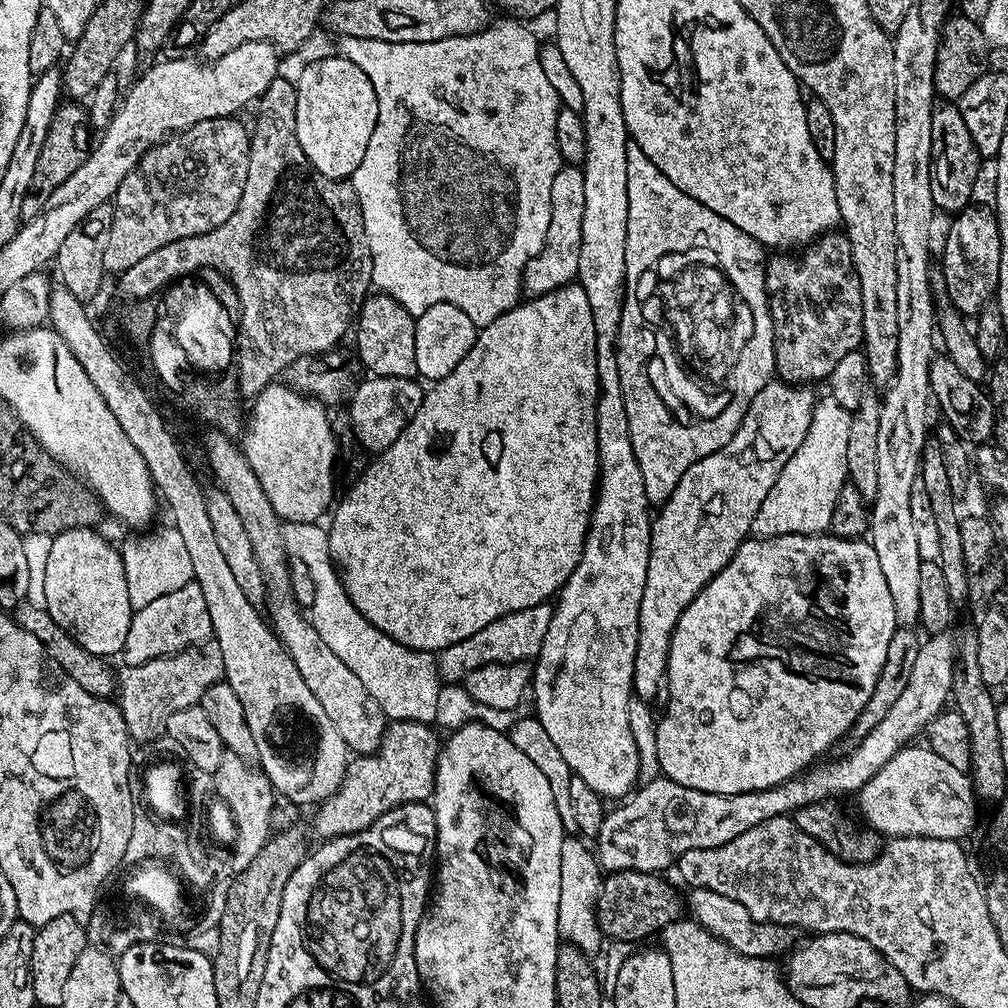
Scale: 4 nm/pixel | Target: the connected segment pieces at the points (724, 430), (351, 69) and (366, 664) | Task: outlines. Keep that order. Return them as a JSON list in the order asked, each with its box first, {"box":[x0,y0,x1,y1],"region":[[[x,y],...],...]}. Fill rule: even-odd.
[{"box":[616,142,776,506],"region":[[[631,142],[626,146],[626,190],[628,191],[626,282],[624,283],[622,322],[616,339],[618,378],[622,382],[622,398],[626,402],[626,418],[630,422],[630,442],[634,442],[634,458],[638,458],[638,466],[642,466],[642,482],[646,484],[646,498],[649,505],[659,506],[668,501],[670,494],[674,494],[674,486],[678,486],[678,478],[682,478],[682,474],[686,474],[686,470],[690,470],[690,466],[694,466],[694,462],[714,454],[719,448],[726,446],[726,442],[730,442],[730,438],[738,430],[754,394],[758,394],[758,390],[762,390],[762,386],[766,386],[773,379],[776,370],[776,335],[774,334],[772,315],[768,309],[768,291],[764,289],[766,252],[755,238],[738,230],[738,226],[734,226],[734,222],[726,222],[726,218],[714,214],[714,210],[706,210],[706,206],[702,206],[702,202],[698,202],[694,198],[690,198],[690,194],[682,194],[682,190],[678,190],[678,186],[674,186],[674,182],[670,182],[670,178],[666,178],[666,174],[662,174],[662,170],[658,170],[658,166],[654,166],[654,162],[650,162],[650,158],[646,158],[646,154],[642,154],[640,147]],[[704,246],[714,246],[714,250],[720,256],[720,262],[724,264],[724,268],[732,276],[734,296],[738,300],[740,316],[742,316],[742,320],[754,320],[754,338],[748,344],[748,348],[744,350],[744,354],[740,358],[740,366],[732,368],[732,374],[738,378],[736,398],[734,398],[732,406],[724,412],[724,416],[720,420],[706,424],[706,428],[704,426],[696,428],[694,434],[684,434],[680,428],[672,426],[666,420],[664,410],[656,402],[654,394],[636,394],[636,376],[640,376],[646,368],[646,366],[642,366],[642,360],[650,358],[650,354],[652,354],[652,336],[646,330],[642,330],[642,320],[640,320],[640,314],[636,308],[634,286],[636,286],[636,280],[642,280],[646,266],[650,262],[654,262],[656,256],[668,254],[668,250],[692,250],[692,248],[704,248]]]},{"box":[294,54,378,180],"region":[[[333,54],[306,65],[294,83],[298,94],[296,133],[302,154],[318,174],[326,174],[331,180],[348,180],[362,166],[370,134],[374,134],[378,122],[378,98],[370,78],[366,78],[362,66]]]},{"box":[284,522,442,725],"region":[[[320,522],[285,523],[284,549],[289,557],[306,562],[314,580],[314,602],[310,609],[310,619],[318,638],[338,654],[339,660],[360,679],[362,686],[370,693],[370,698],[382,706],[389,721],[409,720],[419,724],[431,725],[437,713],[437,701],[442,685],[438,664],[433,653],[419,652],[394,642],[382,630],[378,630],[350,602],[340,581],[340,573],[330,554],[330,538],[327,527]]]}]

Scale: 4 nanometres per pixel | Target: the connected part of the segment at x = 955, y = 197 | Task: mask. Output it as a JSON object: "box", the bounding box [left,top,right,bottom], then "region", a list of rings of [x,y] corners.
{"box":[930,103,982,214],"region":[[[933,103],[930,130],[932,131],[930,194],[941,213],[944,211],[948,212],[947,214],[955,214],[973,203],[972,191],[975,190],[976,179],[980,176],[982,157],[974,146],[974,138],[970,138],[970,130],[966,130],[966,122],[962,119],[959,103]]]}

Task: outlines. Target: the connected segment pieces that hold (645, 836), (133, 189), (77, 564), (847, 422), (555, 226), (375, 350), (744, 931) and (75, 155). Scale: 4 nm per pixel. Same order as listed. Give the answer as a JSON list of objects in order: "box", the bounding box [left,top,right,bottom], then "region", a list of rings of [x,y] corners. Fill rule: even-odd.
[{"box":[594,634,956,874],"region":[[[932,634],[927,637],[928,640],[925,639],[921,643],[918,658],[910,673],[910,682],[905,692],[899,696],[898,702],[894,702],[886,718],[882,718],[882,722],[878,722],[878,726],[874,726],[874,730],[870,730],[870,734],[853,747],[856,749],[849,756],[834,761],[832,765],[821,763],[778,786],[746,794],[710,794],[706,790],[694,790],[690,786],[682,786],[678,782],[669,780],[663,774],[657,776],[655,780],[641,783],[627,799],[617,803],[620,805],[613,812],[611,809],[605,815],[602,830],[594,837],[594,851],[596,859],[600,861],[601,869],[608,874],[613,872],[664,874],[667,873],[666,870],[671,864],[673,867],[679,861],[680,856],[690,850],[717,848],[738,838],[738,834],[746,834],[746,830],[770,818],[788,816],[800,807],[810,806],[811,803],[817,803],[819,800],[840,798],[846,792],[859,793],[860,788],[866,786],[866,782],[870,782],[870,778],[874,778],[874,774],[882,770],[882,766],[886,766],[886,762],[890,762],[890,758],[894,758],[896,752],[899,752],[909,742],[915,741],[912,739],[919,732],[921,735],[931,721],[945,710],[952,694],[954,666],[956,665],[956,640],[950,637],[951,635],[948,634]]]},{"box":[103,116,252,276],"region":[[[236,116],[210,118],[185,128],[183,132],[175,133],[160,144],[156,144],[136,164],[130,174],[118,186],[112,209],[114,222],[110,226],[110,238],[106,241],[106,251],[103,255],[105,273],[118,276],[130,270],[131,266],[154,254],[161,246],[170,242],[178,242],[178,238],[190,238],[198,234],[206,234],[234,210],[238,210],[238,198],[242,198],[242,190],[246,190],[246,170],[250,170],[250,146],[252,137],[249,129]]]},{"box":[42,528,134,658],"region":[[[71,528],[65,532],[59,532],[57,536],[52,537],[50,559],[46,561],[46,578],[44,579],[44,598],[42,604],[43,607],[47,608],[52,621],[62,630],[66,630],[69,636],[73,636],[82,646],[82,650],[90,650],[90,654],[105,658],[111,658],[111,656],[119,657],[126,646],[126,630],[130,630],[130,622],[132,621],[134,609],[130,602],[130,590],[126,586],[126,570],[124,569],[124,557],[121,549],[117,545],[115,548],[106,537],[96,536],[96,534],[98,534],[96,528]]]},{"box":[752,394,852,537],"region":[[[830,394],[825,395],[825,400],[817,399],[812,407],[810,430],[806,430],[802,446],[798,446],[794,458],[782,466],[778,482],[774,482],[770,494],[766,494],[766,502],[762,502],[754,518],[752,532],[757,537],[786,534],[814,536],[829,531],[839,491],[848,480],[846,442],[849,441],[852,415],[849,409],[841,406]]]},{"box":[523,166,586,297],"region":[[[561,166],[550,186],[550,226],[542,250],[526,266],[523,291],[529,297],[541,296],[555,288],[573,283],[578,274],[578,253],[582,247],[582,214],[586,211],[586,193],[582,186],[584,169]]]},{"box":[354,294,417,378],"region":[[[383,294],[369,295],[359,310],[358,327],[355,332],[356,347],[354,347],[354,352],[363,367],[372,376],[413,378],[417,375],[414,362],[416,321],[397,300]],[[359,324],[360,329],[358,329]]]},{"box":[686,888,794,958],"region":[[[694,888],[687,894],[689,896],[686,896],[686,908],[687,911],[688,908],[692,911],[691,919],[707,930],[711,936],[717,936],[723,944],[731,946],[738,954],[761,958],[773,958],[772,956],[780,955],[783,957],[793,947],[794,932],[787,924],[756,920],[750,914],[750,910],[742,906],[742,902],[734,902],[734,898],[722,898],[722,894],[714,894],[714,890]]]},{"box":[22,102,90,221],"region":[[[64,102],[57,108],[50,122],[50,134],[46,134],[46,142],[42,146],[42,154],[38,154],[38,166],[34,169],[34,178],[30,181],[30,190],[26,194],[26,202],[22,202],[22,221],[32,220],[44,209],[50,194],[86,162],[90,151],[88,144],[88,109],[80,102]]]}]

